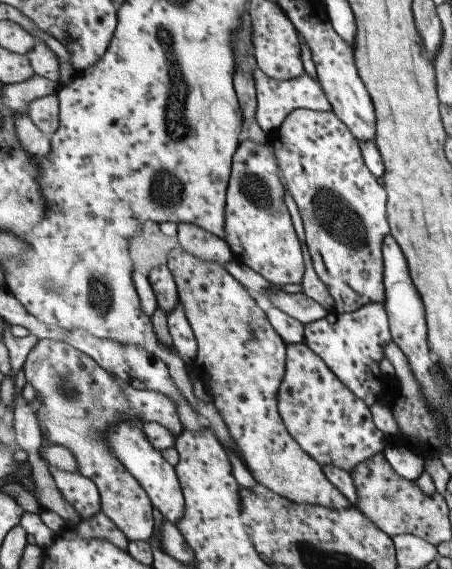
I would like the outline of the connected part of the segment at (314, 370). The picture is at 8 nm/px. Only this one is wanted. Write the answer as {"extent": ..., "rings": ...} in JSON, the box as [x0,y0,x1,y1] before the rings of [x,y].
{"extent":[279,343,386,473],"rings":[[[307,343],[288,344],[287,351],[287,373],[279,389],[279,411],[299,445],[322,467],[335,465],[350,473],[359,463],[382,453],[386,441],[375,427],[366,403]]]}

